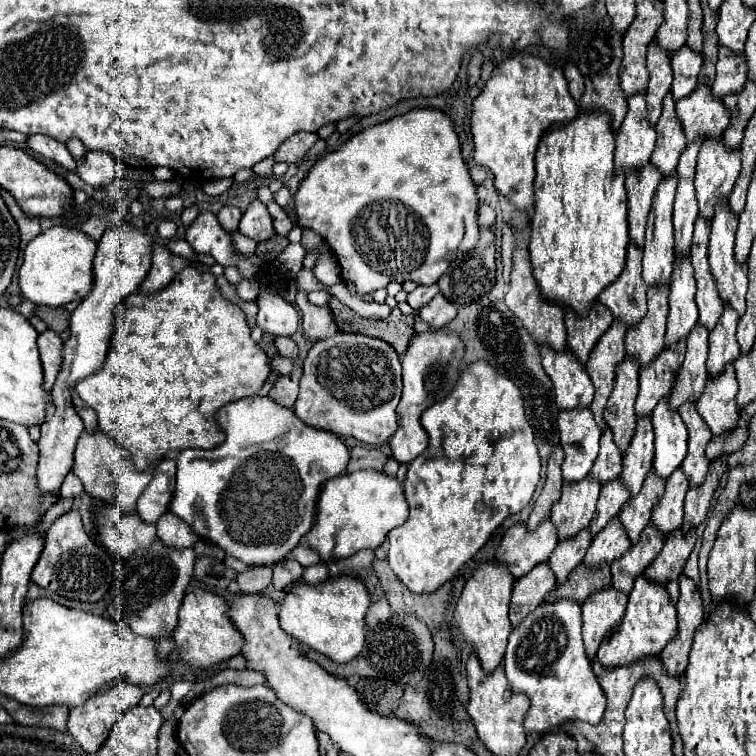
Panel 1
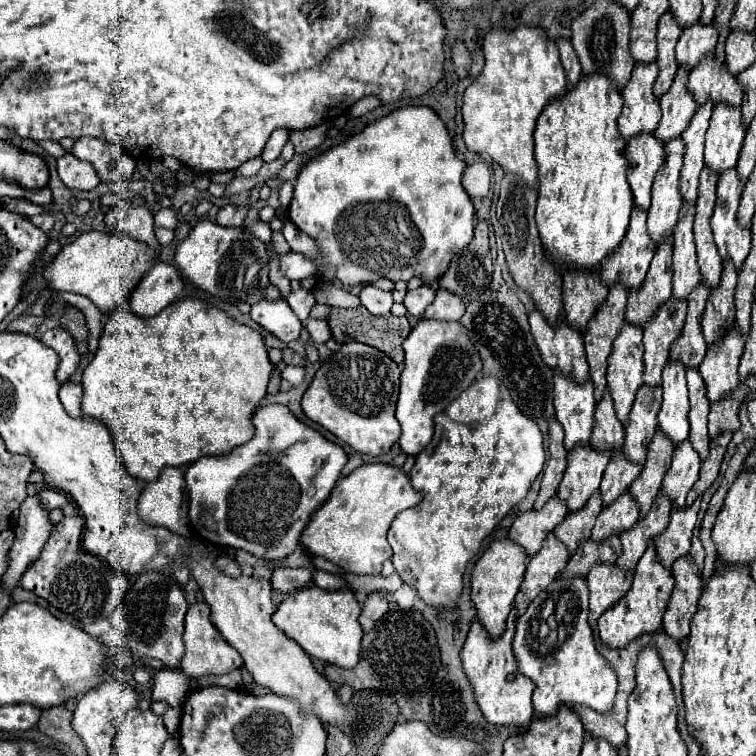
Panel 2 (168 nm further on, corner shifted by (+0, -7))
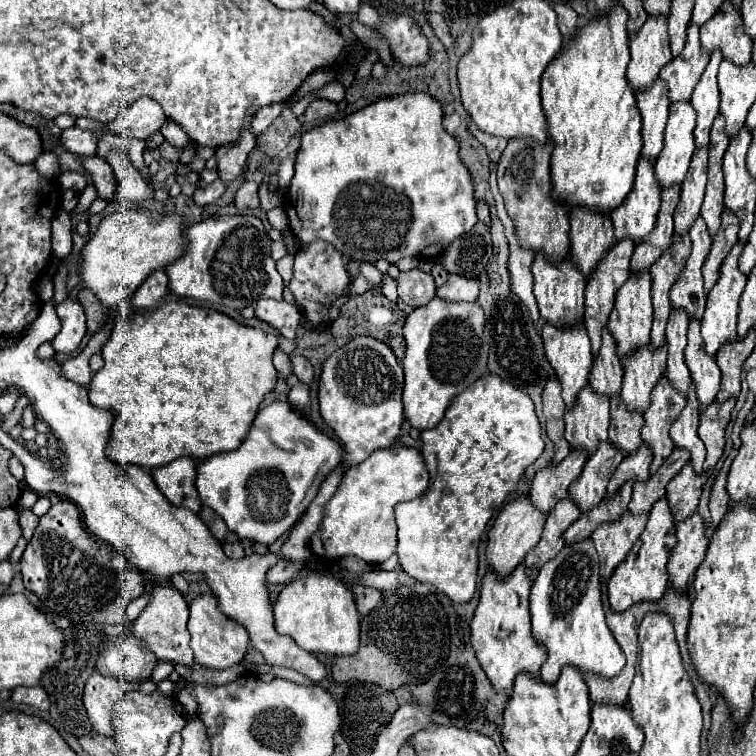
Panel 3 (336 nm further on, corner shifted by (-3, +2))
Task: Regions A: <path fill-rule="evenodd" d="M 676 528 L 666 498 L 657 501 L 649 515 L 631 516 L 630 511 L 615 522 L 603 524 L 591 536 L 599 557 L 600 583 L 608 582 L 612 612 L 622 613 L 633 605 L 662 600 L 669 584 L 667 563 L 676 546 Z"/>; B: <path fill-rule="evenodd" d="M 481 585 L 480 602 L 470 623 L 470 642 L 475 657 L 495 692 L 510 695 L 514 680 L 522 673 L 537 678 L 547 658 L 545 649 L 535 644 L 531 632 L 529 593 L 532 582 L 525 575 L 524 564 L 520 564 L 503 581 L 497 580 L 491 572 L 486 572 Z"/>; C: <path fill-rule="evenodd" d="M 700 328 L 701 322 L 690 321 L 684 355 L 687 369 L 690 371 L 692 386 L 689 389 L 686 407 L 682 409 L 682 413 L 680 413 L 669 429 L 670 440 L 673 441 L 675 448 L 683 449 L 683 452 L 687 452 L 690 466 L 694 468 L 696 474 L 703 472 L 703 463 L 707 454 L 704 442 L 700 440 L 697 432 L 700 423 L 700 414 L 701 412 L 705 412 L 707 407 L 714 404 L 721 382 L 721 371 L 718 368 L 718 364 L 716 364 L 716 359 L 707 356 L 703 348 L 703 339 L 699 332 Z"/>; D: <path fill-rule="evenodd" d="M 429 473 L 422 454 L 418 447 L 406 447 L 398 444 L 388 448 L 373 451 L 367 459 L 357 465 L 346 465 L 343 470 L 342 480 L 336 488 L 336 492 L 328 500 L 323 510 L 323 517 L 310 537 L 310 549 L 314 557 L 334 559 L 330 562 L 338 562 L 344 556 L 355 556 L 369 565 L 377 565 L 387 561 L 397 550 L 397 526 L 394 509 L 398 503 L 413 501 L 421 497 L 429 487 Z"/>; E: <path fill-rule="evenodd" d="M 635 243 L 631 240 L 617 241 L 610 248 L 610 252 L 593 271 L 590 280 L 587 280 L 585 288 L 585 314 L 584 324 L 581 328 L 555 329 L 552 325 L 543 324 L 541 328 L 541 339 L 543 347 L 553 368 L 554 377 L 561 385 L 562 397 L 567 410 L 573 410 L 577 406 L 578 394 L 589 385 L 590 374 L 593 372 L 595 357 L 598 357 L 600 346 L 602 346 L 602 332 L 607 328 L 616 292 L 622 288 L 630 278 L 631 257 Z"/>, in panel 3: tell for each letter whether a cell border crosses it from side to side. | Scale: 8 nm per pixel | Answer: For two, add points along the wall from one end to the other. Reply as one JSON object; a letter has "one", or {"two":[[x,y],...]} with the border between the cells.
{"A":{"two":[[648,515],[641,534],[625,559],[607,579],[608,581]]},"B":"one","C":{"two":[[692,384],[694,395],[701,411]]},"D":"one","E":{"two":[[582,326],[585,328],[589,339],[590,352],[594,358]]}}

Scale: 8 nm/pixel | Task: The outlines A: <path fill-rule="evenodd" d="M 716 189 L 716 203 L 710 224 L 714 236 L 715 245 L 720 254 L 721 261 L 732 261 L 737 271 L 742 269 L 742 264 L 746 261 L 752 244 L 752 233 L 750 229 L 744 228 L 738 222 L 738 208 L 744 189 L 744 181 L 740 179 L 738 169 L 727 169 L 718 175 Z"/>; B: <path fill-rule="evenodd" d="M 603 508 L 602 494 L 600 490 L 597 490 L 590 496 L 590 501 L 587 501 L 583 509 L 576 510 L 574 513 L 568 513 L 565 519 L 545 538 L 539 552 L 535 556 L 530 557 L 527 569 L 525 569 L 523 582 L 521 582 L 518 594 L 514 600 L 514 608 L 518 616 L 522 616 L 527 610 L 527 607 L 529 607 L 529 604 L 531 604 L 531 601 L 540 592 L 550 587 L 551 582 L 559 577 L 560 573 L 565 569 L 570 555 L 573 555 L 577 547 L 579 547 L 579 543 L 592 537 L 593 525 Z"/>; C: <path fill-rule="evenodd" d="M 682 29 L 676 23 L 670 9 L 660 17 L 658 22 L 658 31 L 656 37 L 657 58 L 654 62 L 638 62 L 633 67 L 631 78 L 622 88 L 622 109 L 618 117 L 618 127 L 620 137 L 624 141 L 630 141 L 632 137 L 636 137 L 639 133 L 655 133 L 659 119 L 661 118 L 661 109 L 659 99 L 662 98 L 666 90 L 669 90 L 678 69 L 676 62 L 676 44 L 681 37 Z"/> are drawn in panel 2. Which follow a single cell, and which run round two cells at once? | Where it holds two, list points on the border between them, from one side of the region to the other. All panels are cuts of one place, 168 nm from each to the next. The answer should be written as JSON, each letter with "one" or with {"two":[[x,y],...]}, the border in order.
{"A":"one","B":{"two":[[552,530],[561,542],[570,554]]},"C":{"two":[[656,60],[658,75],[654,81],[653,94],[657,98]]}}

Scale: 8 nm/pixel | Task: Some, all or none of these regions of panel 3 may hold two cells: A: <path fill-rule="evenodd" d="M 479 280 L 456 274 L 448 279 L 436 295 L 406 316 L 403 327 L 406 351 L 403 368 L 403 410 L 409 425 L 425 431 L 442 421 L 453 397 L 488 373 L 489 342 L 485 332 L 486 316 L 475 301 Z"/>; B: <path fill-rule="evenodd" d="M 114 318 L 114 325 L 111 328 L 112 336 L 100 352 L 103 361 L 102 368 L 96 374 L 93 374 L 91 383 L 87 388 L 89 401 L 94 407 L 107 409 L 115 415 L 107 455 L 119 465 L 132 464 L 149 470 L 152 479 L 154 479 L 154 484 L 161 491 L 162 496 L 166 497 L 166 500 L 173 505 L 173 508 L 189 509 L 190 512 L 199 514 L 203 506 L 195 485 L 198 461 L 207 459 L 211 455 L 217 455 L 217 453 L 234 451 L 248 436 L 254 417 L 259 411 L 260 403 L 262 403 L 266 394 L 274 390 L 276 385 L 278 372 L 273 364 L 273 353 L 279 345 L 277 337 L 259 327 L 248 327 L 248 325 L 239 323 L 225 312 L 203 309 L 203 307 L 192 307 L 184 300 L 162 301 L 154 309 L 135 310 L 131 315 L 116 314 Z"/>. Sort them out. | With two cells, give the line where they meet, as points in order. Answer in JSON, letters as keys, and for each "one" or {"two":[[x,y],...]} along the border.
{"A":{"two":[[435,297],[438,296],[444,300],[463,301],[466,303],[474,302]]},"B":{"two":[[197,461],[189,456],[180,456],[150,471]]}}

